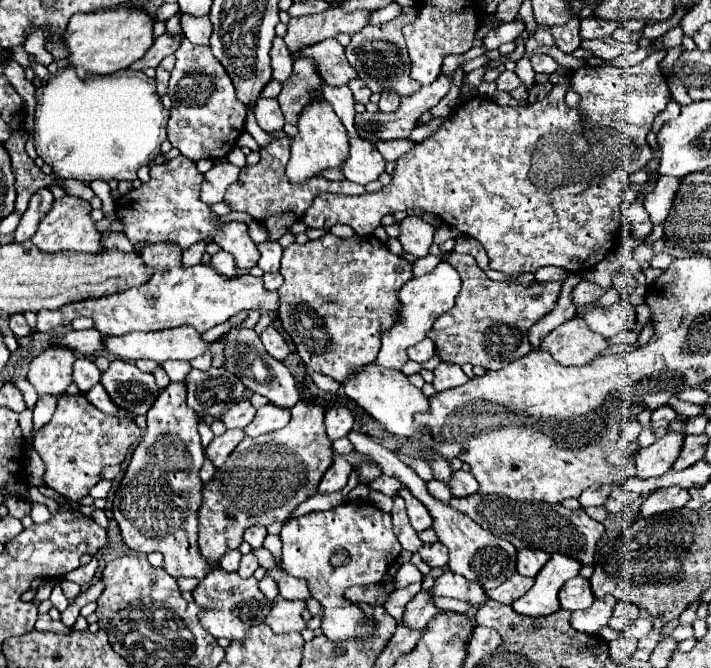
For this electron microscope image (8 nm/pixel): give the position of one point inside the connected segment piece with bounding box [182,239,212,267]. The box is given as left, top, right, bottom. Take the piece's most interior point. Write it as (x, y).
(191, 256)

